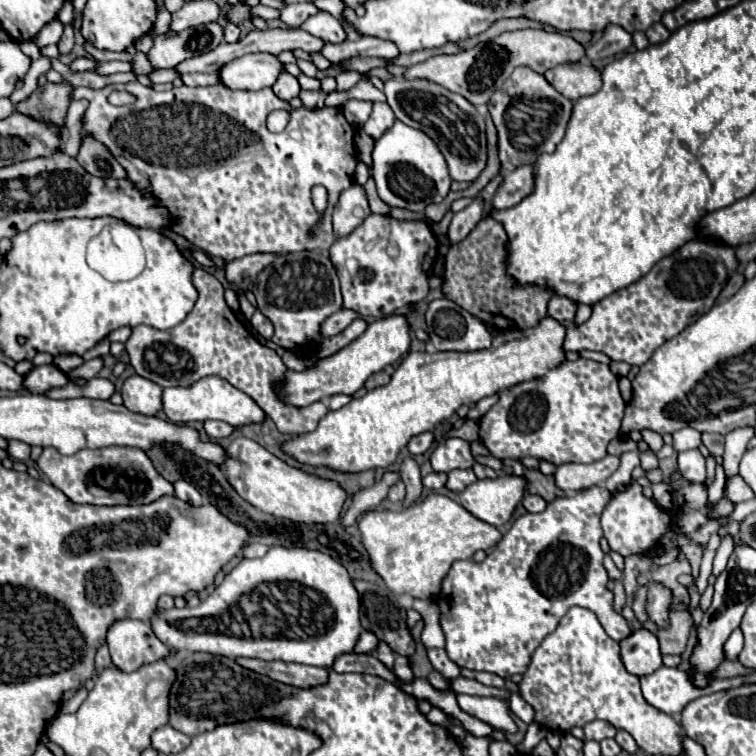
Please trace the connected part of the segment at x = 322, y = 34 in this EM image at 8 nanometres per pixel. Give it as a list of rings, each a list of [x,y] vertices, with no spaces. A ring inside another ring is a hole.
[[[322,11],[314,17],[310,17],[304,25],[302,25],[304,31],[308,31],[310,35],[318,37],[318,39],[324,39],[328,43],[344,43],[346,41],[346,31],[344,27],[340,25],[340,21],[336,17],[332,17],[330,13]]]

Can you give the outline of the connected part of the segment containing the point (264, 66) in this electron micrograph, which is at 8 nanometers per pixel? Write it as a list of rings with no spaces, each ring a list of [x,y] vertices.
[[[250,53],[220,67],[220,79],[226,87],[248,91],[272,87],[282,73],[284,65],[270,53]]]

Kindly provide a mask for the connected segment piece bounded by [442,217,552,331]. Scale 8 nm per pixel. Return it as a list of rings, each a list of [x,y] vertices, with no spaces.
[[[484,217],[466,239],[450,247],[450,253],[446,257],[446,281],[442,285],[442,291],[448,299],[464,307],[468,313],[500,331],[536,327],[536,323],[546,317],[546,305],[552,297],[552,291],[536,285],[518,287],[514,279],[506,275],[504,245],[504,227],[492,217]]]

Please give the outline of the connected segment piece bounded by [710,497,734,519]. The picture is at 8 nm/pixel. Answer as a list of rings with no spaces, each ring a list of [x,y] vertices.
[[[722,497],[720,503],[710,511],[710,515],[712,515],[712,519],[716,519],[716,517],[720,517],[720,515],[730,515],[732,509],[734,509],[734,503],[728,501],[726,497]]]

